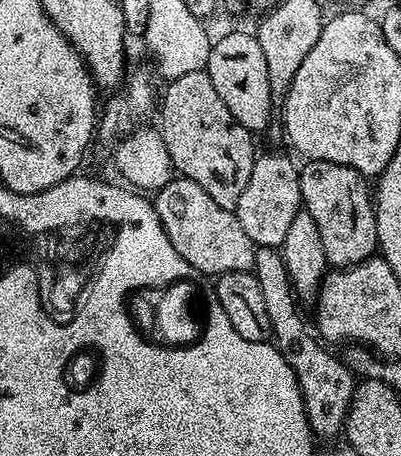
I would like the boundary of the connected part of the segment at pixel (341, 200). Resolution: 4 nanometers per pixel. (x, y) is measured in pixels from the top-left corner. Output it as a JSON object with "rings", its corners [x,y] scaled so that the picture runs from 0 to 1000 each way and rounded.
{"rings":[[[766,353],[761,362],[743,377],[753,450],[768,474],[788,482],[788,500],[798,500],[815,577],[833,588],[860,588],[935,564],[943,511],[928,417],[913,410],[915,393],[858,360]]]}

